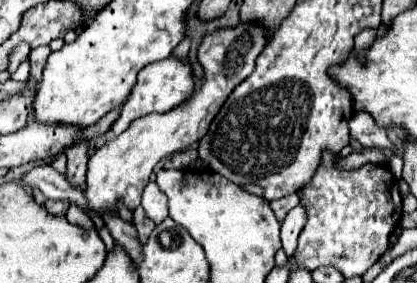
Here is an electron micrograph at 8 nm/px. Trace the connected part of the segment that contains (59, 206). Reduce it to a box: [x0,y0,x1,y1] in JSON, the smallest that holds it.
[44,200,70,216]

